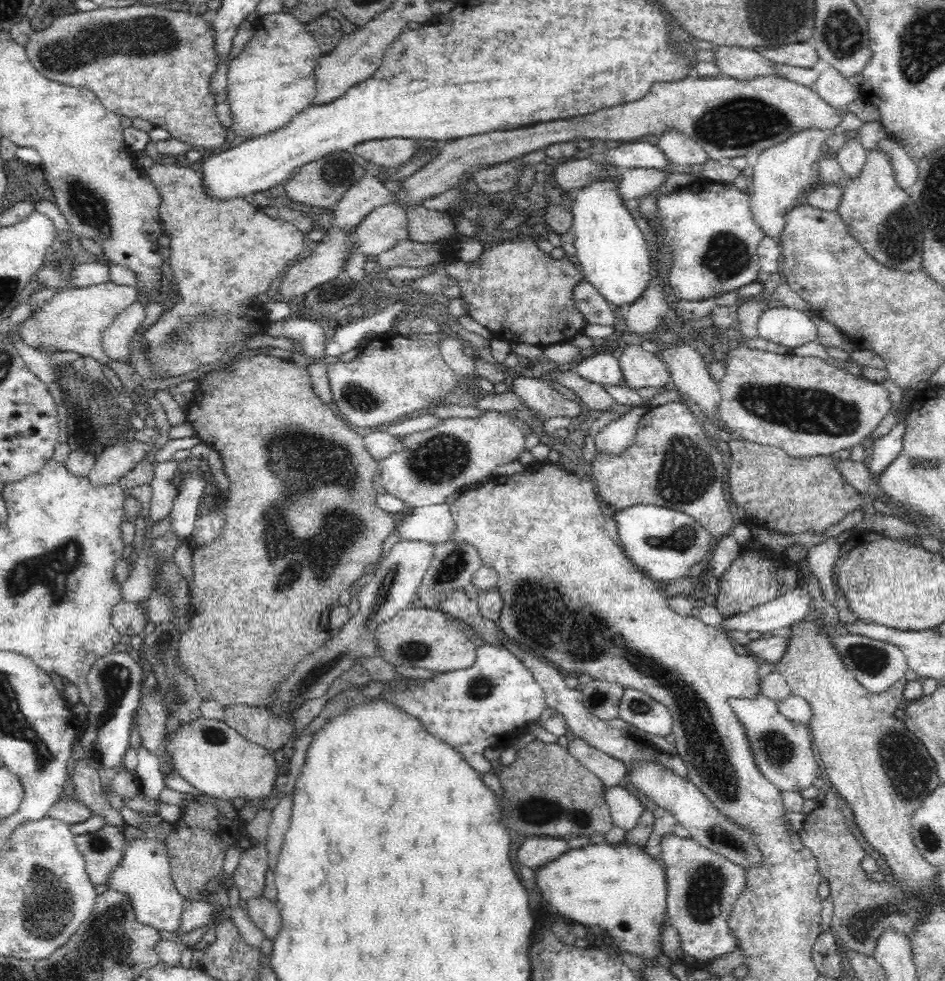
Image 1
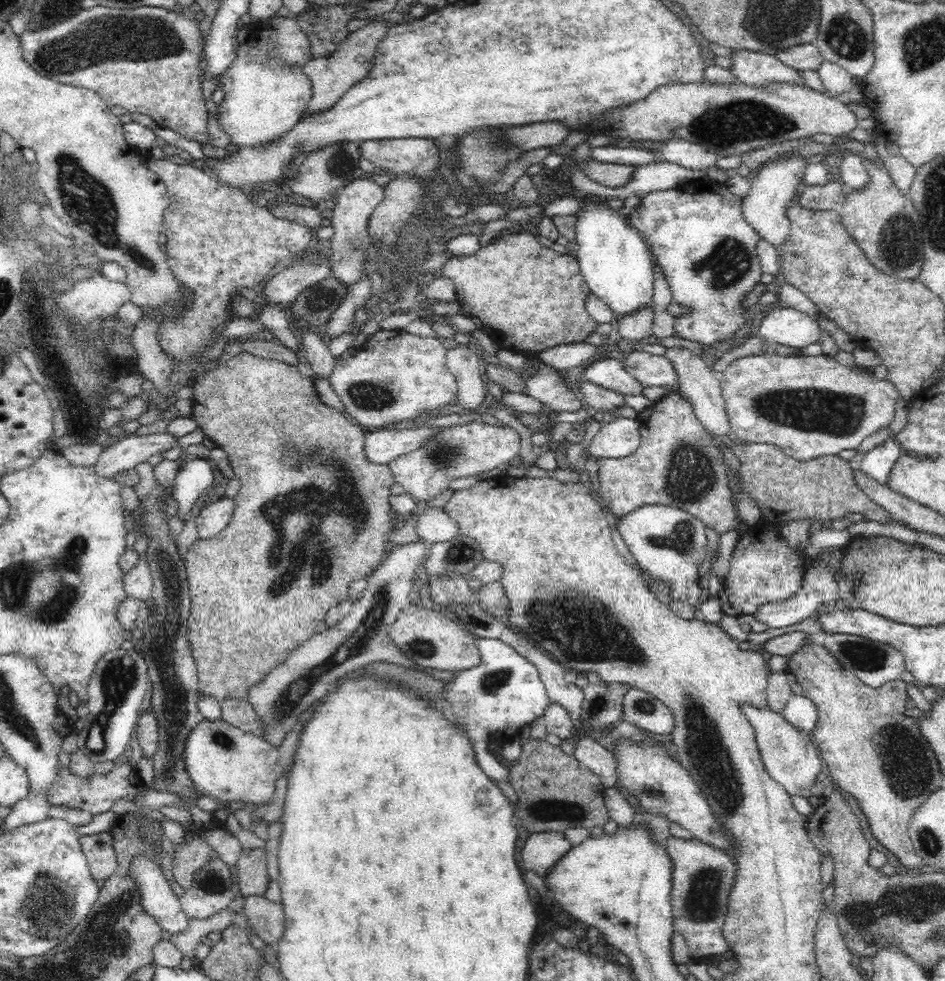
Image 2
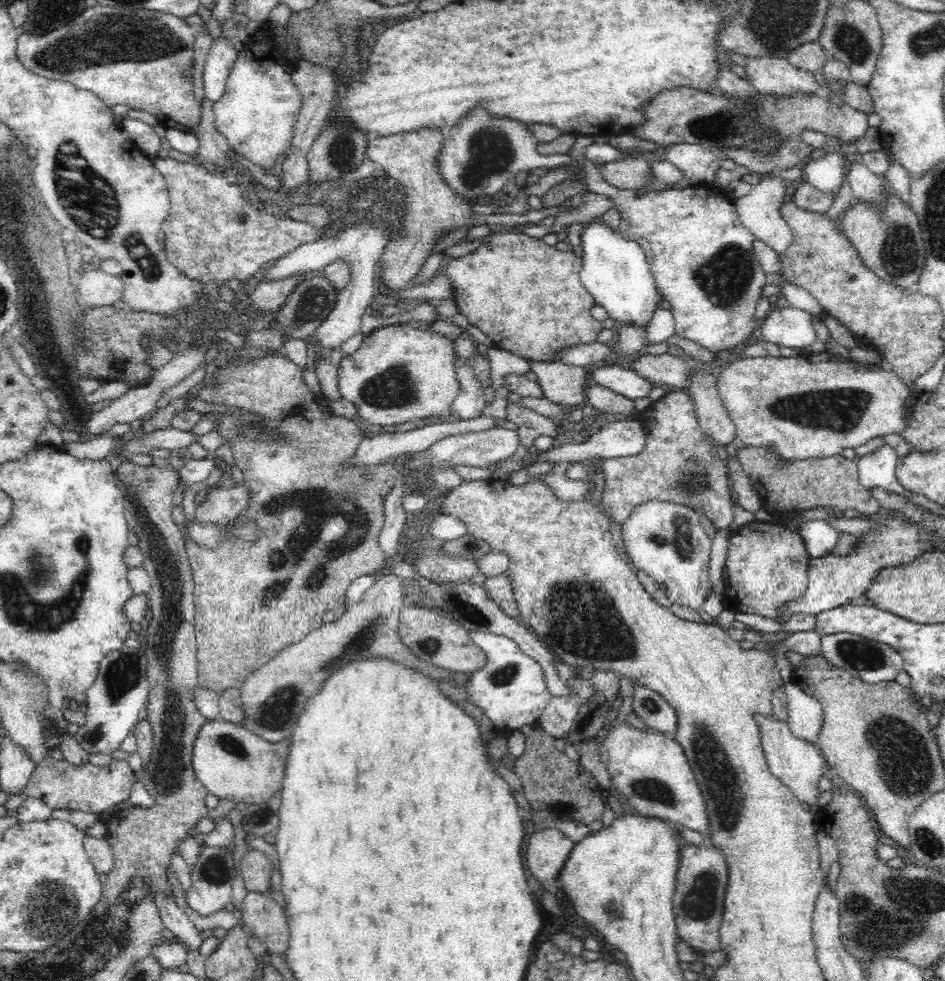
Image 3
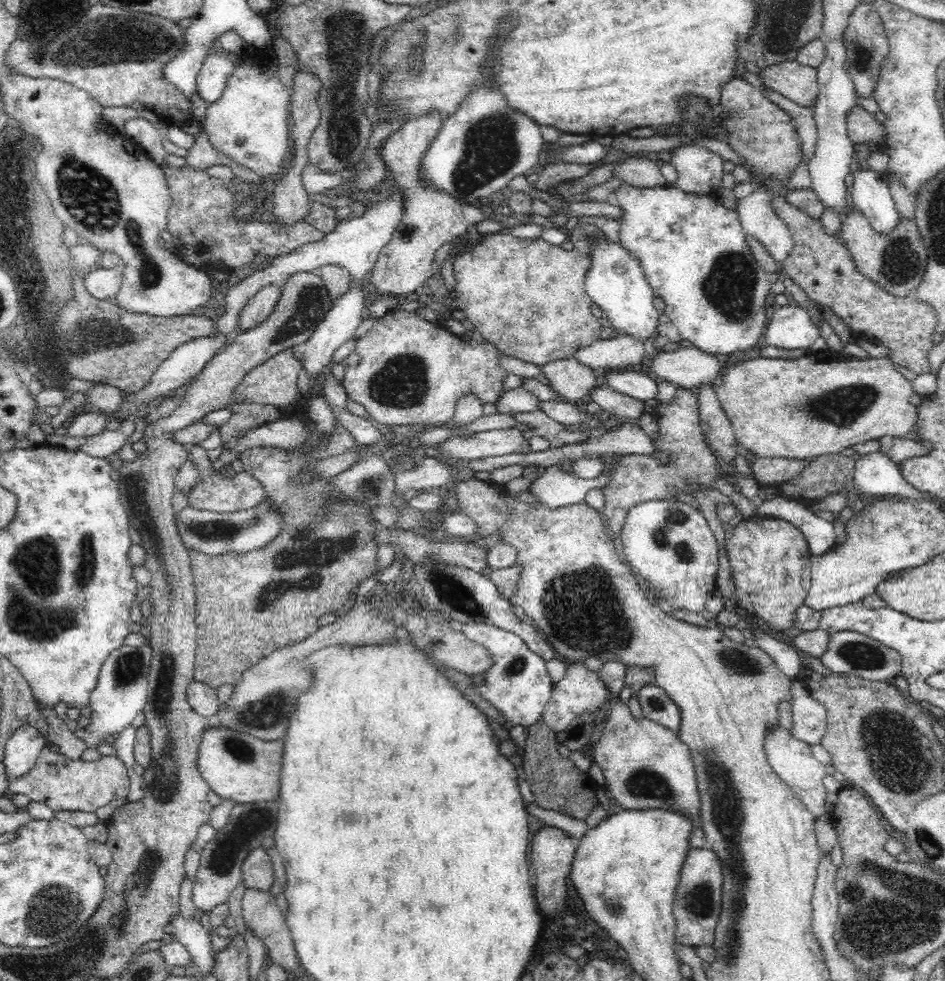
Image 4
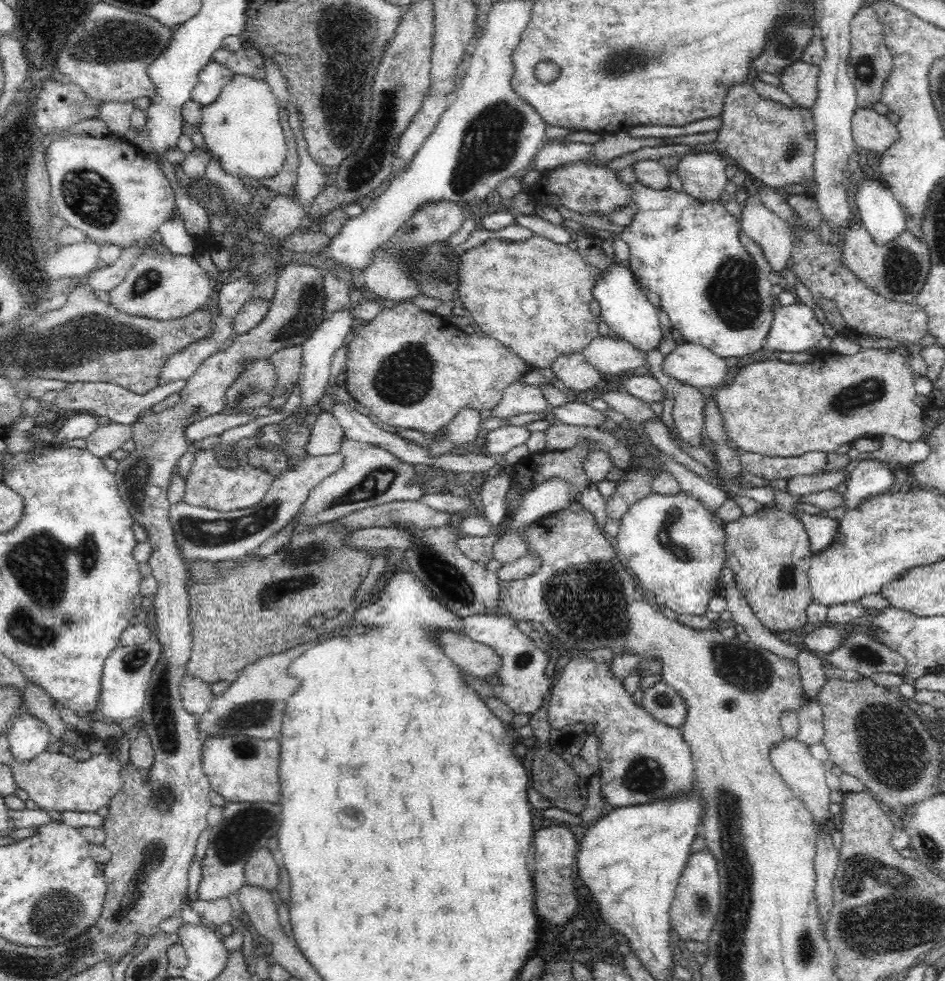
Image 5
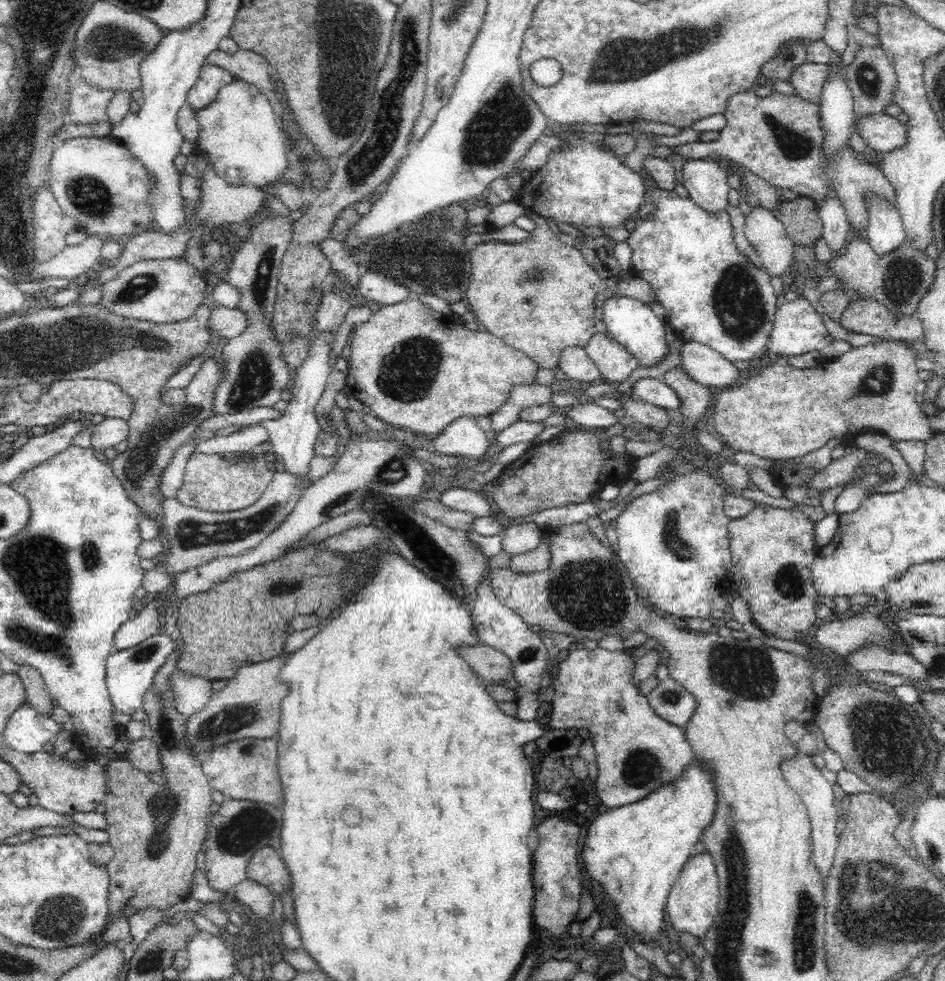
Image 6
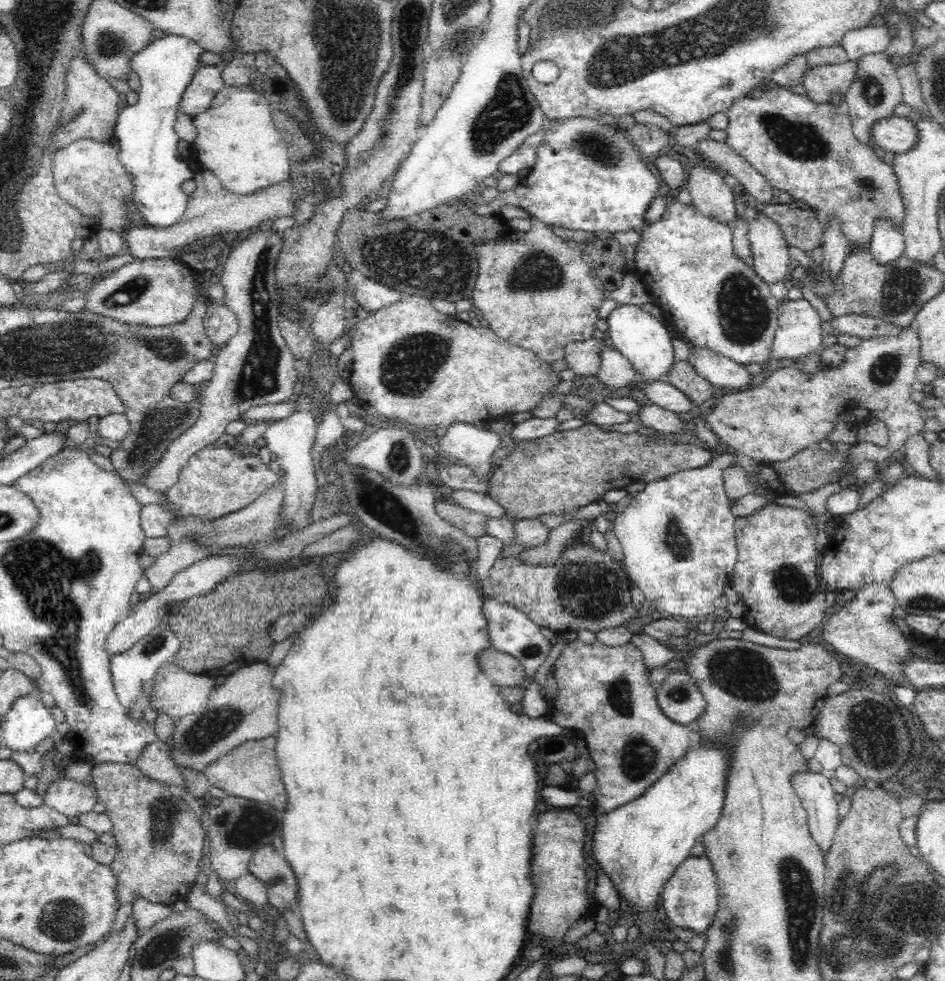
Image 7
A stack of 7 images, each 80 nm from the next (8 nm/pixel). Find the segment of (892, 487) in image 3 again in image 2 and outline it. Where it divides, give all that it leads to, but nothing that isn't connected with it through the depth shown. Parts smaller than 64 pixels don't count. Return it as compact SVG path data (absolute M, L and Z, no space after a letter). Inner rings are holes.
M890 436L883 444L863 456L860 471L872 477L880 485L886 486L892 466L898 460L902 450L897 436Z

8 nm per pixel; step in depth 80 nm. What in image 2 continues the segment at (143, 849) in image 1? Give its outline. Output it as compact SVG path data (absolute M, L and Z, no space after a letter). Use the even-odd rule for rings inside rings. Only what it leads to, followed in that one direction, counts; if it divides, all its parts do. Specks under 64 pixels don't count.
M137 855L132 860L128 876L141 890L142 909L162 931L176 935L188 929L189 920L182 911L180 898L166 879L160 861L154 864L151 859Z

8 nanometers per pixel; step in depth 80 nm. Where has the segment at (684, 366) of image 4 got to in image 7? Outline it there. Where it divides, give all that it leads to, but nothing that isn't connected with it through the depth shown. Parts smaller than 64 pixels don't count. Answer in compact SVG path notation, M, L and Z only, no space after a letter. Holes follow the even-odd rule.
M695 344L689 347L688 363L713 387L740 390L750 386L757 379L750 378L752 375L743 365L719 352L712 352L710 348L702 348Z

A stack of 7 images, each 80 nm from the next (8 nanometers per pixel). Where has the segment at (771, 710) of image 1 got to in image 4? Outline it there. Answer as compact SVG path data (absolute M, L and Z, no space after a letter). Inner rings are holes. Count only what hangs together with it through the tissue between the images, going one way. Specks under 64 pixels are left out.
M778 724L765 735L763 747L772 770L796 793L796 796L806 805L808 812L811 812L816 819L826 813L827 791L822 785L822 778L826 776L826 768L814 757L811 745L794 738L790 730Z

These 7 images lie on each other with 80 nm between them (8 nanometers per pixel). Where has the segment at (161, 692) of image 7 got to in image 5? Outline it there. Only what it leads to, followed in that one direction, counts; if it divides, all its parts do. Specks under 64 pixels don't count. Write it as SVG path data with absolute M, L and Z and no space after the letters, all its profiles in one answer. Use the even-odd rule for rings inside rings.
M190 674L181 679L180 693L182 693L182 704L186 710L196 716L209 711L211 700L215 697L211 686Z

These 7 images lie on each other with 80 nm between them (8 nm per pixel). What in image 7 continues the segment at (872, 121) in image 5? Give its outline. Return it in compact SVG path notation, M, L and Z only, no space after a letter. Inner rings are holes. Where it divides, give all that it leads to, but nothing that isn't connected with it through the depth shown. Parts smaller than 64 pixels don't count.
M892 115L880 118L870 126L870 139L880 150L900 154L914 147L918 141L918 130L906 117Z

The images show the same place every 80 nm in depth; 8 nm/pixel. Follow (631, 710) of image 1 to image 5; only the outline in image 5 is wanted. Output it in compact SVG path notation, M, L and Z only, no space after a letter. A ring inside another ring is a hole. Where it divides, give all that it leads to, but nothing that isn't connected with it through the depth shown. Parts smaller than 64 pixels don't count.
M665 682L647 685L643 690L644 709L654 719L675 729L680 729L686 718L686 707L682 697L674 688L669 688Z

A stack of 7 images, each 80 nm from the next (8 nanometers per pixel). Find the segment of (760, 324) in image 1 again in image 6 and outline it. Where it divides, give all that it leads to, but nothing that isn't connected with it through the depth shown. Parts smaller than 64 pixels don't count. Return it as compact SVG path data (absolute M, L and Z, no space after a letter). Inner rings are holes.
M802 296L794 301L788 301L777 308L775 312L775 322L767 344L768 352L776 352L776 356L796 356L811 350L819 349L824 344L824 338L828 335L822 317Z

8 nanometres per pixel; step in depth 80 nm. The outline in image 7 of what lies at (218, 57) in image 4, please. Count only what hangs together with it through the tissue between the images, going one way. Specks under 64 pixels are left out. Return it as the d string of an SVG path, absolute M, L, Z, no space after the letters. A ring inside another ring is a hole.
M201 65L182 95L179 111L193 116L204 112L216 93L224 88L222 72L220 66Z

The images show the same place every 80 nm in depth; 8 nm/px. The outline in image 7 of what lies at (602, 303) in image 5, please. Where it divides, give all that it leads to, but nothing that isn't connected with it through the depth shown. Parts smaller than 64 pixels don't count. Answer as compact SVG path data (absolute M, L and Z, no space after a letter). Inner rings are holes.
M624 303L616 304L606 318L608 330L607 339L632 363L638 381L665 380L666 372L674 364L672 352L672 333L666 322L660 322L640 305Z

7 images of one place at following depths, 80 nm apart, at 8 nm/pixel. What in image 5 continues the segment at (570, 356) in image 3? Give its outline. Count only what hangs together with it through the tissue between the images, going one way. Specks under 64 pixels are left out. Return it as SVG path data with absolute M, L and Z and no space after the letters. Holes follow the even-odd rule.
M598 335L581 353L589 365L613 377L647 365L646 352L634 348L626 339L613 335Z

